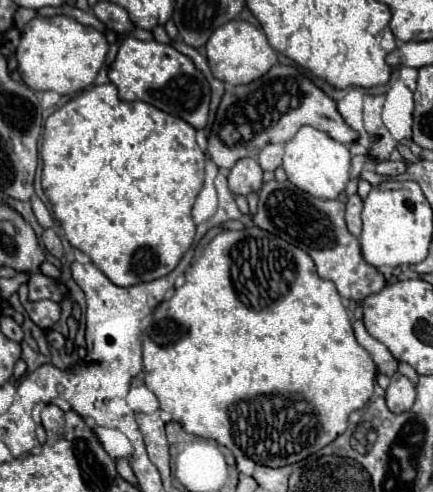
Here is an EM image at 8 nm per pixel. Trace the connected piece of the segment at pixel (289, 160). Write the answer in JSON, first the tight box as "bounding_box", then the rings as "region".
{"bounding_box":[282,126,350,198],"region":[[[302,126],[296,136],[286,142],[282,166],[286,170],[288,180],[300,190],[312,194],[314,198],[338,198],[338,194],[344,192],[346,182],[350,180],[350,152],[346,144],[332,140],[326,132],[320,132],[312,126]]]}

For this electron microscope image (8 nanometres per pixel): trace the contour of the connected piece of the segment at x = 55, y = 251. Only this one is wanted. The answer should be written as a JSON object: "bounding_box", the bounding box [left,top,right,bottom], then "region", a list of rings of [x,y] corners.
{"bounding_box":[42,228,64,258],"region":[[[46,228],[46,230],[44,230],[44,234],[42,234],[42,242],[44,242],[46,250],[48,250],[52,256],[60,258],[60,256],[64,254],[62,244],[60,244],[60,238],[54,234],[54,230],[52,230],[52,228]]]}

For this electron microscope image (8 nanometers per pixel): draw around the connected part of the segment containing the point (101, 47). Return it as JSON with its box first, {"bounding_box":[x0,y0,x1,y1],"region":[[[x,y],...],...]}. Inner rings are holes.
{"bounding_box":[16,16,108,94],"region":[[[36,16],[22,28],[22,38],[16,48],[18,74],[32,90],[52,90],[58,94],[76,94],[92,86],[108,52],[108,42],[102,32],[82,26],[68,16]]]}

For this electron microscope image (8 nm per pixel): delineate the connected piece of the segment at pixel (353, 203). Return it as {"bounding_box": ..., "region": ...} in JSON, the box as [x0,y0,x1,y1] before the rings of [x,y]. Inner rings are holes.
{"bounding_box":[346,194,362,236],"region":[[[354,194],[346,202],[346,226],[352,236],[360,236],[360,230],[362,230],[360,212],[362,212],[362,198],[358,194]]]}

